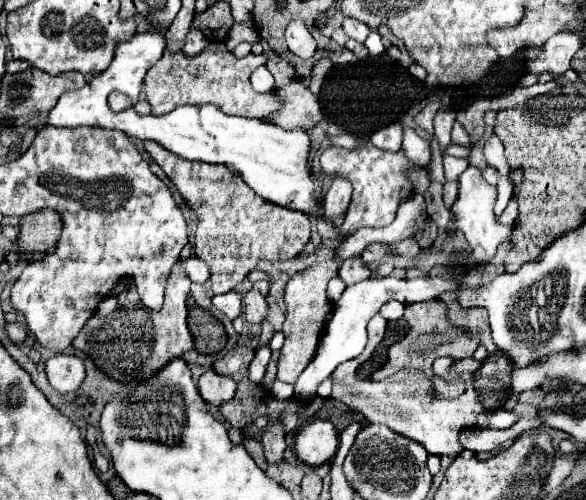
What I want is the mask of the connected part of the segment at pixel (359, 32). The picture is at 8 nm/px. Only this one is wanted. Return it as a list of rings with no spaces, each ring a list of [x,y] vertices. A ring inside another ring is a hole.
[[[345,18],[345,20],[343,20],[343,30],[347,32],[349,38],[353,38],[353,40],[357,40],[357,42],[365,42],[367,34],[371,32],[367,24],[363,24],[363,22],[359,22],[359,20],[353,20],[353,18]]]

